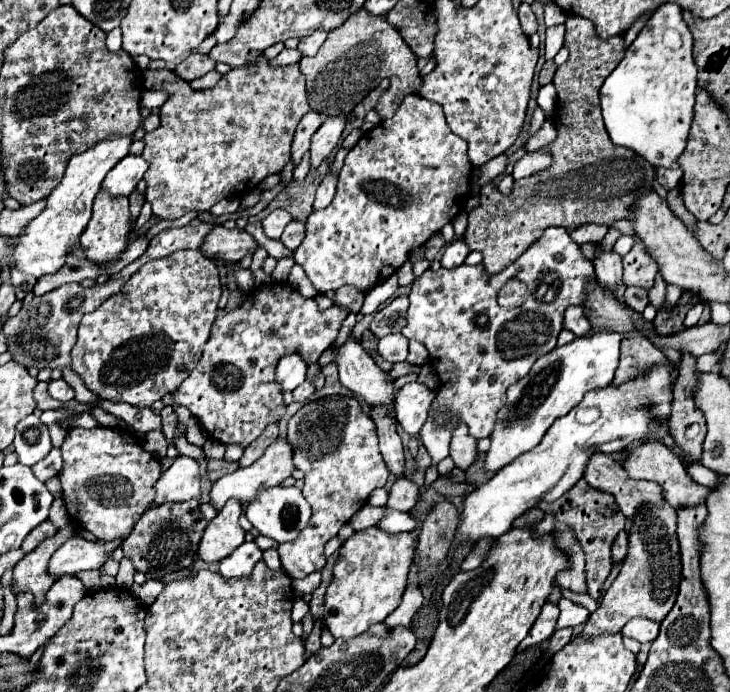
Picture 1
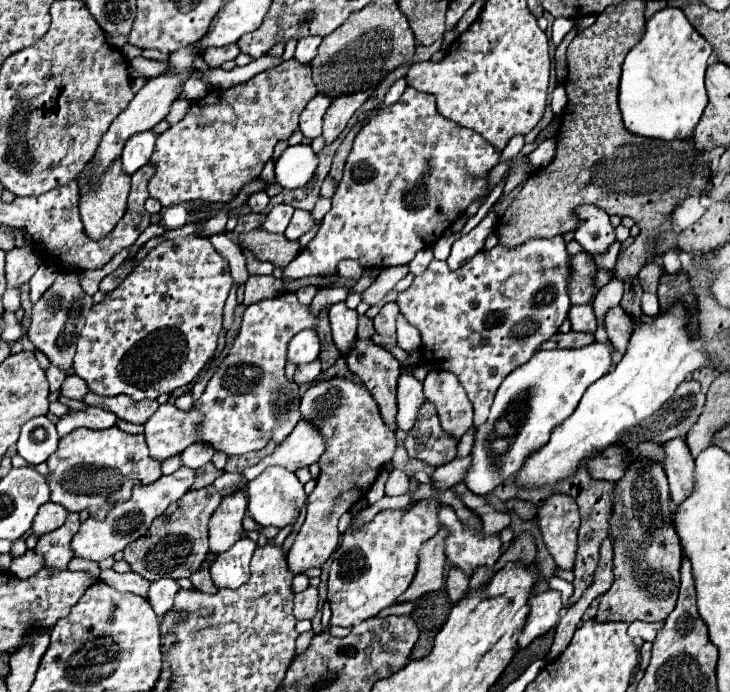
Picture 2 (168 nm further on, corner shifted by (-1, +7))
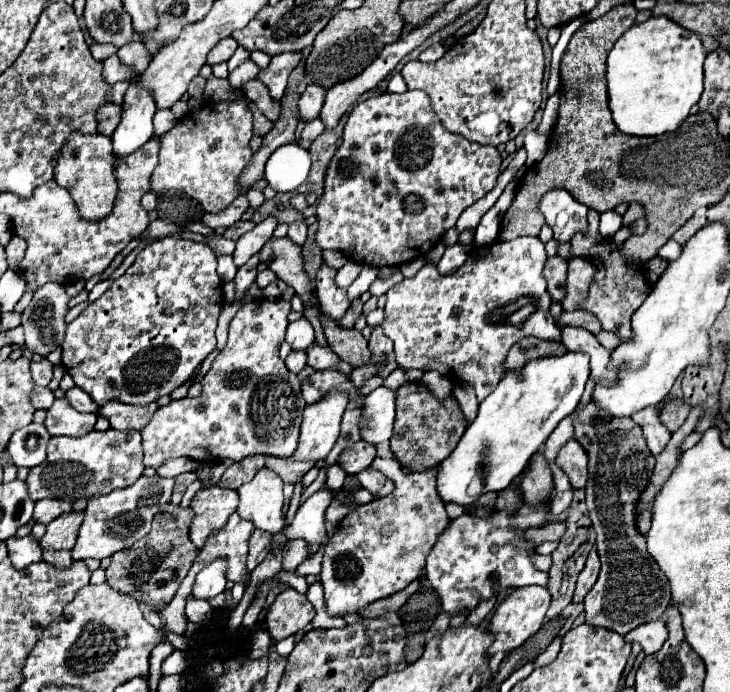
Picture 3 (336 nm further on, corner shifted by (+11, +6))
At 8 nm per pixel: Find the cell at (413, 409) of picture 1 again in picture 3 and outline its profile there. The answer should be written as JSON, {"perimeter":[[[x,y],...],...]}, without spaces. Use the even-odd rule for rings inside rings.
{"perimeter":[[[386,386],[376,388],[364,400],[364,410],[360,416],[360,436],[366,442],[380,444],[390,440],[394,412],[396,412],[396,390],[388,390]]]}

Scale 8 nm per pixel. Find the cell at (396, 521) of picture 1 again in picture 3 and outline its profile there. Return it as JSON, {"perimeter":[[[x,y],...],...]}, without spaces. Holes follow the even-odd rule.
{"perimeter":[[[550,502],[538,506],[522,504],[514,514],[506,510],[492,510],[484,518],[464,512],[460,518],[452,520],[448,530],[428,554],[425,566],[425,576],[440,596],[442,610],[450,616],[468,616],[482,600],[490,600],[494,594],[508,588],[522,588],[530,584],[546,586],[548,574],[540,572],[532,562],[536,544],[528,542],[524,532],[528,528],[542,528],[548,522]],[[494,576],[498,576],[498,582],[492,582]]]}

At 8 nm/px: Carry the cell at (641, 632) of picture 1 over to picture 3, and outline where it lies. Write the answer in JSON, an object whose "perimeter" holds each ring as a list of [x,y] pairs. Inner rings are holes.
{"perimeter":[[[664,620],[646,622],[646,624],[634,628],[632,632],[628,632],[624,636],[626,642],[638,642],[642,646],[642,650],[644,650],[646,656],[656,654],[662,648],[662,644],[664,644],[666,638],[668,638],[668,628],[666,628]]]}

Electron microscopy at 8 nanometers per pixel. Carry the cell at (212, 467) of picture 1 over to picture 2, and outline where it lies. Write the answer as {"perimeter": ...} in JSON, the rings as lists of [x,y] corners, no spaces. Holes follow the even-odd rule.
{"perimeter":[[[206,463],[204,467],[200,467],[200,471],[196,471],[196,481],[194,481],[192,487],[196,487],[196,489],[208,487],[208,485],[210,485],[218,475],[222,475],[222,473],[224,473],[224,471],[216,469],[214,463]]]}

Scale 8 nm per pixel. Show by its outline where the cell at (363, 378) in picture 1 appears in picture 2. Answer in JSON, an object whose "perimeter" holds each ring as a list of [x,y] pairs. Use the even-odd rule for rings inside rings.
{"perimeter":[[[336,303],[330,307],[328,317],[330,317],[334,345],[346,357],[348,351],[352,351],[352,347],[356,345],[358,313],[356,313],[356,309],[348,309],[344,303]]]}

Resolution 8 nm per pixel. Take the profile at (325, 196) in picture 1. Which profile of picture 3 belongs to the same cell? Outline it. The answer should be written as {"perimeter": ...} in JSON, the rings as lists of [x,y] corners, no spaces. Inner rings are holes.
{"perimeter":[[[294,222],[292,226],[290,226],[290,230],[288,230],[288,238],[292,240],[292,242],[296,242],[296,244],[304,244],[306,242],[306,224],[304,222]]]}

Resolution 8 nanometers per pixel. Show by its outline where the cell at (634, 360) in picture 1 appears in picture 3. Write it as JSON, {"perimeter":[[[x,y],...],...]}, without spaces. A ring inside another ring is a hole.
{"perimeter":[[[572,310],[572,312],[562,312],[558,322],[556,322],[560,328],[564,326],[576,326],[576,328],[584,328],[592,334],[598,334],[602,328],[600,328],[600,322],[596,320],[596,316],[584,312],[584,310]]]}

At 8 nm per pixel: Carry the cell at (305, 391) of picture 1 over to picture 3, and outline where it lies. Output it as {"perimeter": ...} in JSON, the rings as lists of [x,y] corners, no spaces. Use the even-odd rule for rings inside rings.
{"perimeter":[[[292,350],[292,352],[286,356],[284,362],[286,362],[286,366],[288,366],[290,372],[298,374],[298,372],[306,366],[306,352],[296,352],[296,350]]]}

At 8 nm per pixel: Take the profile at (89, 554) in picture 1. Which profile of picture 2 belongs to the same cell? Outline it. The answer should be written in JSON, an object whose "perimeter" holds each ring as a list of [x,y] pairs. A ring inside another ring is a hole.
{"perimeter":[[[174,471],[172,475],[162,475],[156,483],[134,487],[132,497],[126,503],[114,507],[104,521],[96,521],[90,517],[86,523],[80,525],[80,531],[72,537],[74,557],[90,561],[102,561],[106,557],[112,557],[114,553],[122,551],[128,543],[142,537],[148,531],[154,517],[162,515],[168,509],[168,505],[174,503],[176,499],[178,499],[178,471]]]}

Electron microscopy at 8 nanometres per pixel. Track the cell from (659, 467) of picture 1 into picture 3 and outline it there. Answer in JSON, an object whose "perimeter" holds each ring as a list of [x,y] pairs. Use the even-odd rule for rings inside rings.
{"perimeter":[[[572,438],[568,440],[558,456],[556,456],[556,464],[564,470],[564,474],[570,478],[570,484],[572,488],[584,488],[586,486],[586,480],[588,480],[588,474],[586,474],[586,464],[588,464],[588,456],[584,452],[584,448]]]}

